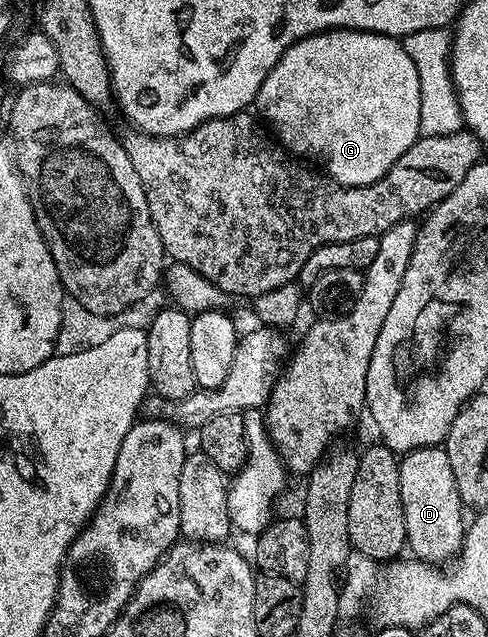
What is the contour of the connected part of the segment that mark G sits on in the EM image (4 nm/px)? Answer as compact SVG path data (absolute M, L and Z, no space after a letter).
M325 29L323 33L313 33L292 43L292 47L288 47L288 51L280 55L276 67L272 67L272 71L266 73L264 83L260 83L256 109L266 116L265 124L269 126L273 136L277 138L287 153L298 159L307 157L310 161L319 161L320 164L326 165L325 176L331 177L333 181L338 181L341 185L362 187L368 183L376 183L376 179L383 177L396 163L396 159L400 159L400 155L404 155L404 151L408 151L408 147L412 147L412 143L418 141L420 136L420 75L416 75L416 63L412 63L405 44L397 37L369 33L363 29Z

